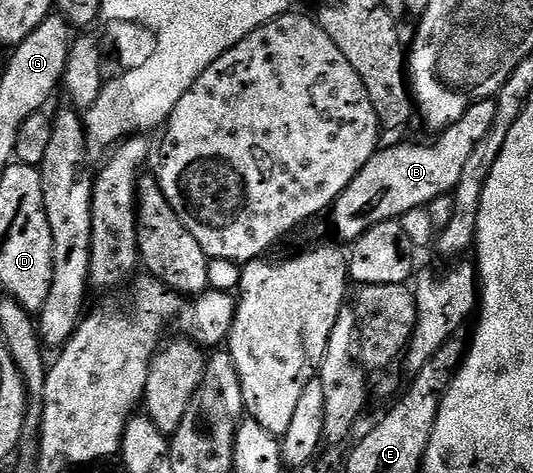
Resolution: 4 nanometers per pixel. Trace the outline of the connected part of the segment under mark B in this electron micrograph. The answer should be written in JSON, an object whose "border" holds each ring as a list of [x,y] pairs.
{"border":[[[492,98],[473,103],[467,112],[463,112],[463,116],[459,116],[459,120],[440,131],[430,146],[389,146],[386,150],[385,147],[378,149],[331,207],[333,226],[338,236],[352,244],[375,224],[399,220],[404,214],[429,208],[436,198],[444,194],[445,197],[452,195],[475,144],[487,136],[487,131],[495,121],[496,107],[497,103]]]}

